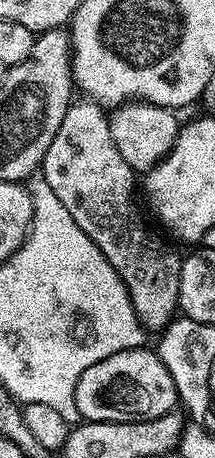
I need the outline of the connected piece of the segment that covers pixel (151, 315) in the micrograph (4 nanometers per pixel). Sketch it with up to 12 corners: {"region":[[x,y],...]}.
{"region":[[70,103],[39,171],[142,327],[179,311],[182,256],[145,224],[106,108]]}

